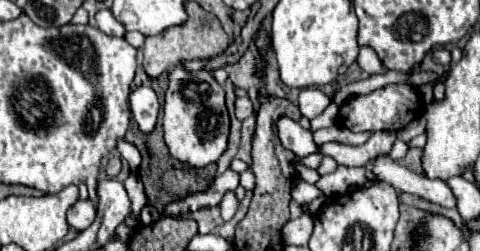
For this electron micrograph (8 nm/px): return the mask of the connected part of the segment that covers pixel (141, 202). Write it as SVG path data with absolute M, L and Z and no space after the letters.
M129 174L129 178L123 182L125 188L127 188L127 194L133 202L133 210L131 210L131 216L133 218L139 218L143 206L147 204L147 196L145 196L145 190L143 190L143 182L137 174Z

